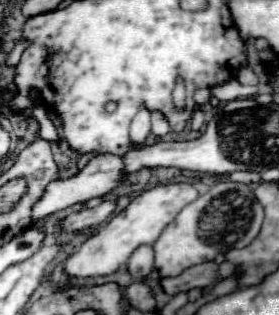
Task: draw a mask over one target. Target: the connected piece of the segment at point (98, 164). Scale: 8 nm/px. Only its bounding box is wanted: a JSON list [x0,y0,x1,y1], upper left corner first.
[31,155,127,223]

